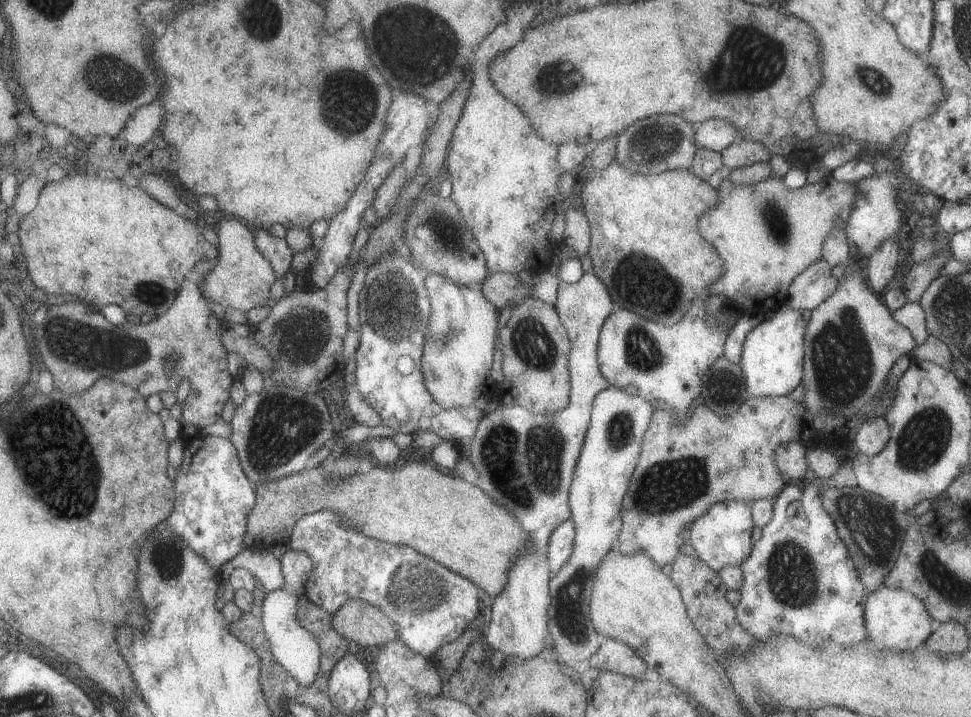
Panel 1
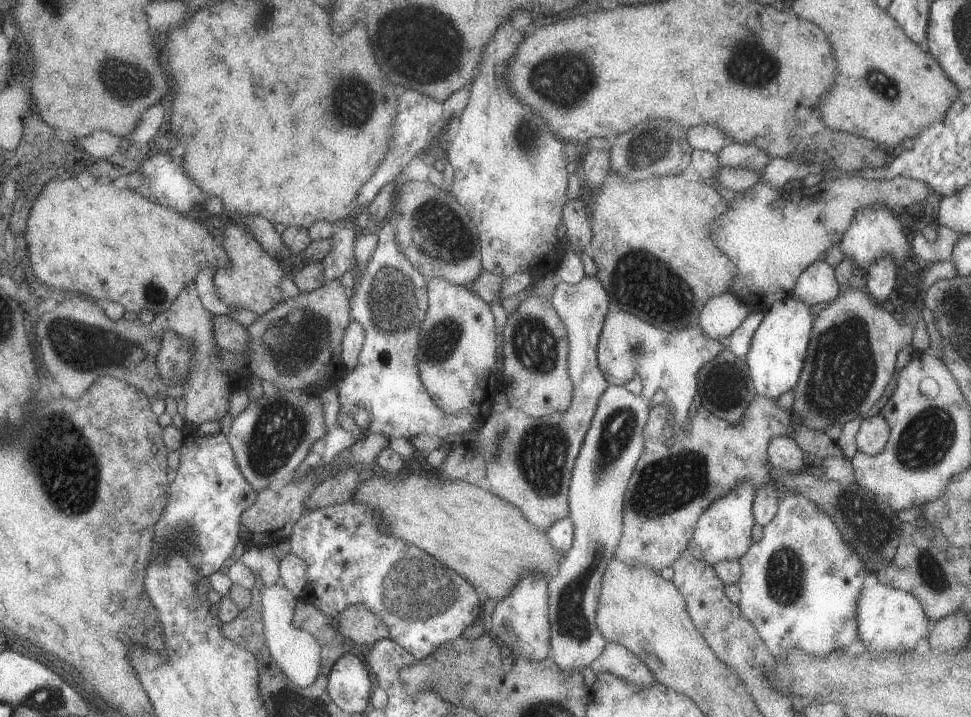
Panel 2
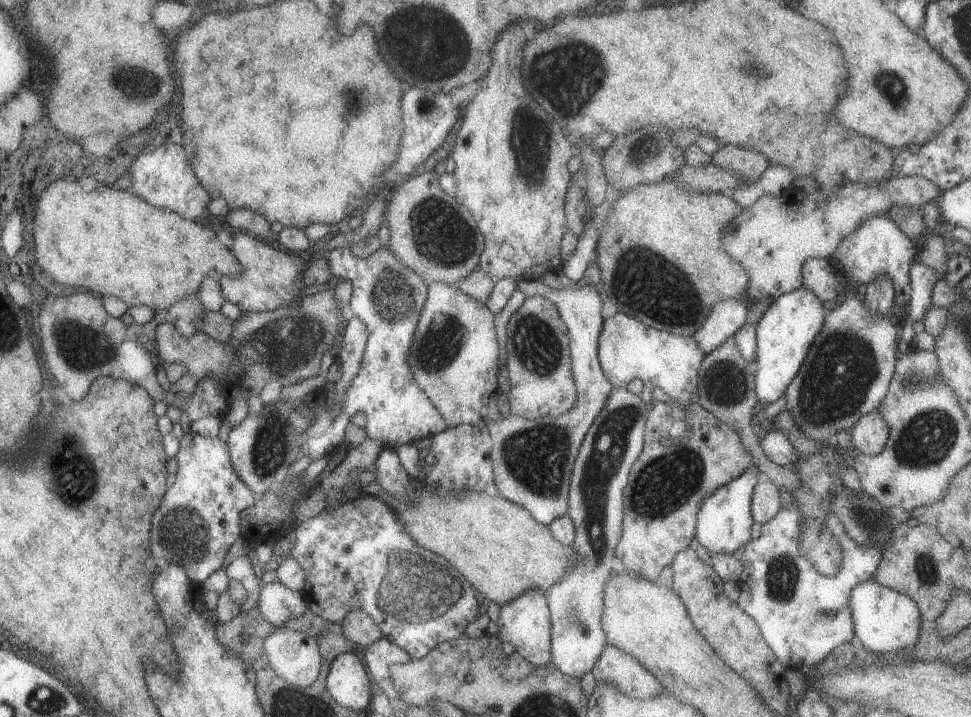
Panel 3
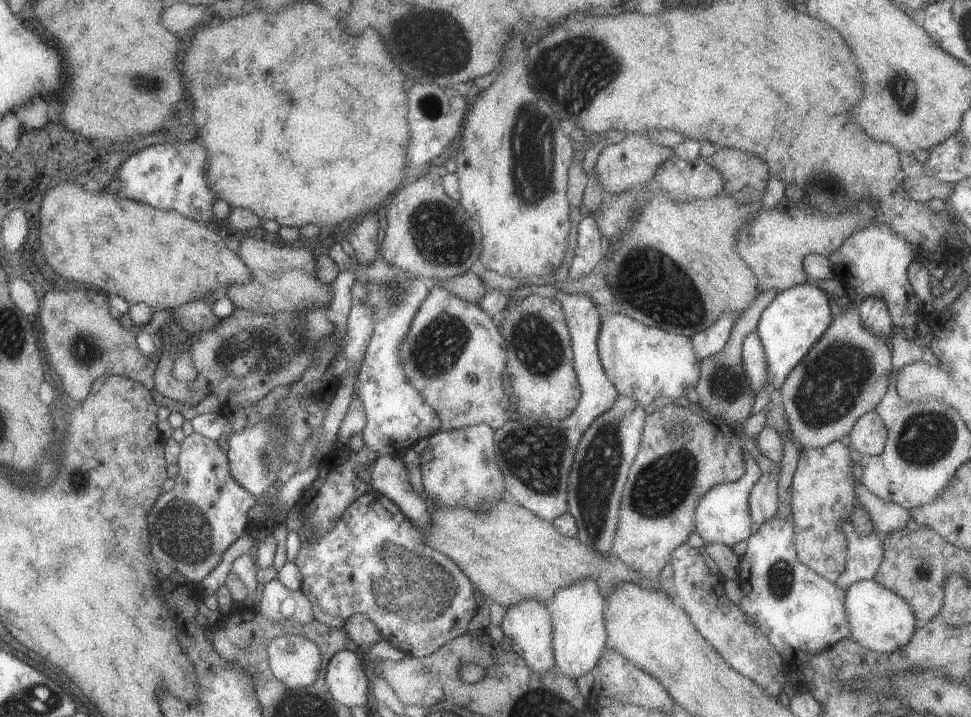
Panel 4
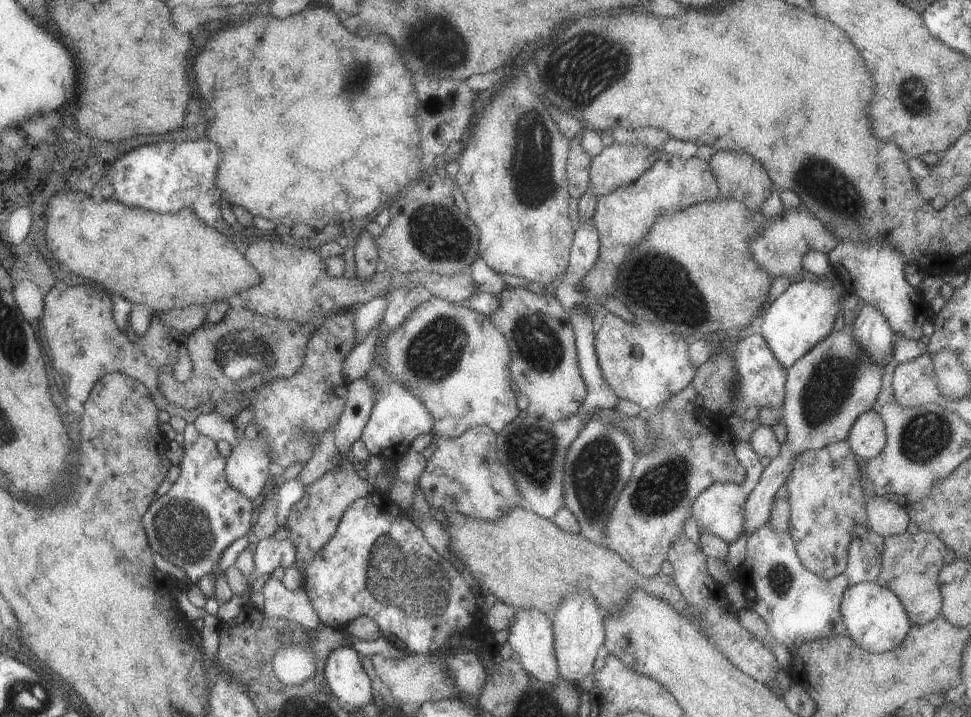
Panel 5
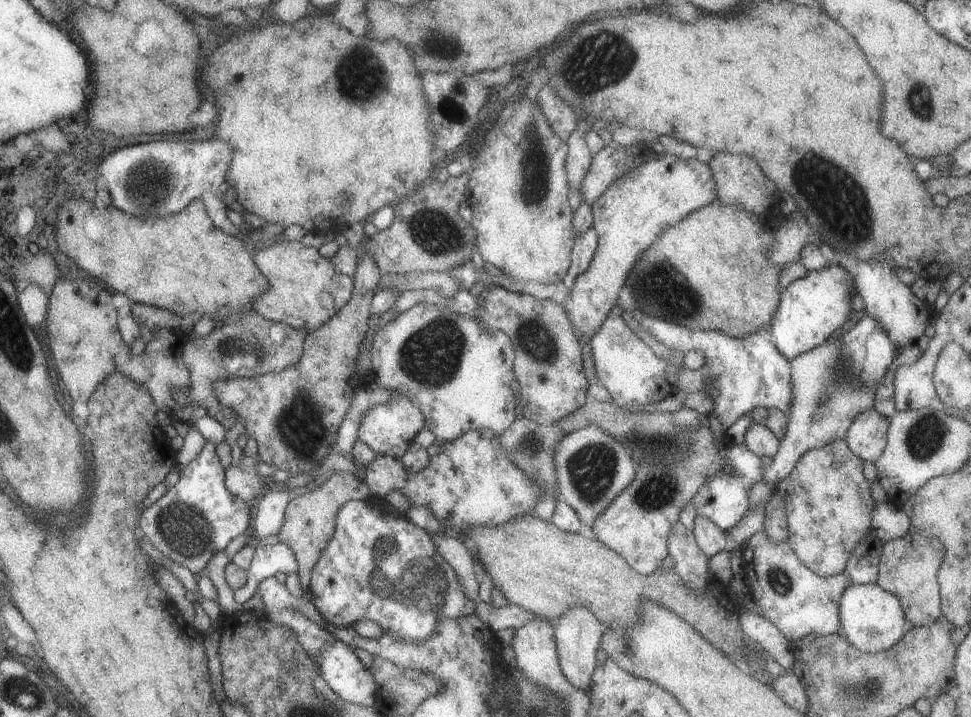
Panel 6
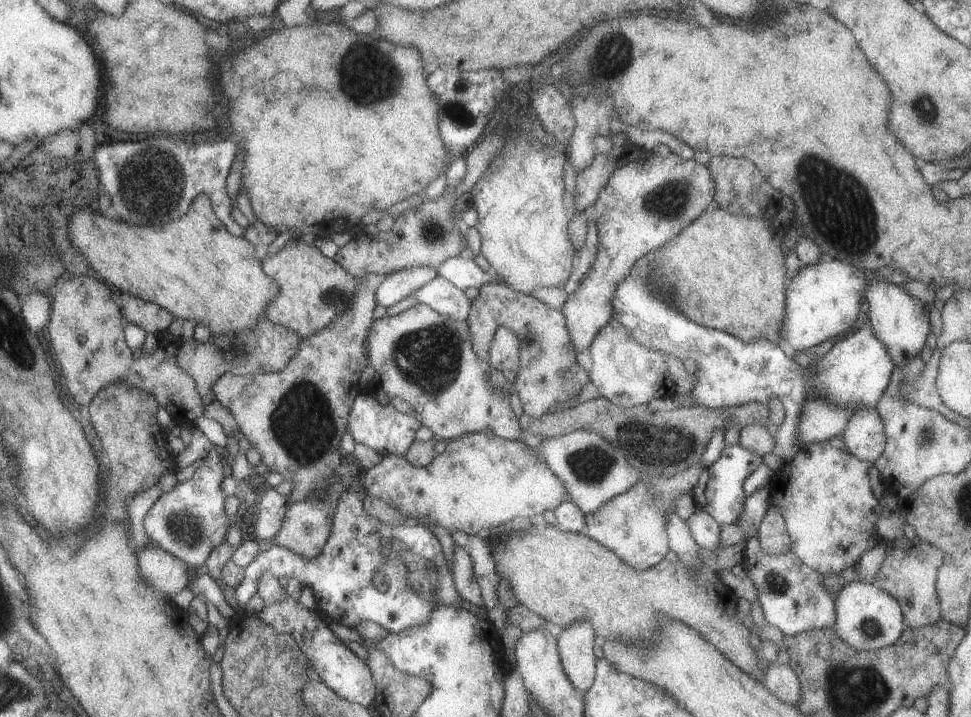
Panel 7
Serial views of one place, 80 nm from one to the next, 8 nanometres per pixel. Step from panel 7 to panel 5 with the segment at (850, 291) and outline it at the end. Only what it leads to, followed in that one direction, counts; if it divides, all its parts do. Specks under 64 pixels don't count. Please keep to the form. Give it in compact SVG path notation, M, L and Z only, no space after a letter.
M833 270L822 278L825 281L809 282L801 279L793 282L761 312L759 334L783 370L795 364L817 342L823 341L834 328L835 314L841 310L841 298L846 294Z

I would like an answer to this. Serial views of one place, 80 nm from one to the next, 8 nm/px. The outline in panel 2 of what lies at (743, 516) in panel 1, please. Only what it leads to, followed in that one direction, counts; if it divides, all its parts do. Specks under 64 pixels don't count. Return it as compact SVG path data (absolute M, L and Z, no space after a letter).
M741 482L737 488L731 488L729 494L717 498L708 508L705 508L697 518L691 540L701 550L701 559L709 566L720 563L721 560L738 561L749 549L751 529L755 524L752 514L754 490L749 482Z

